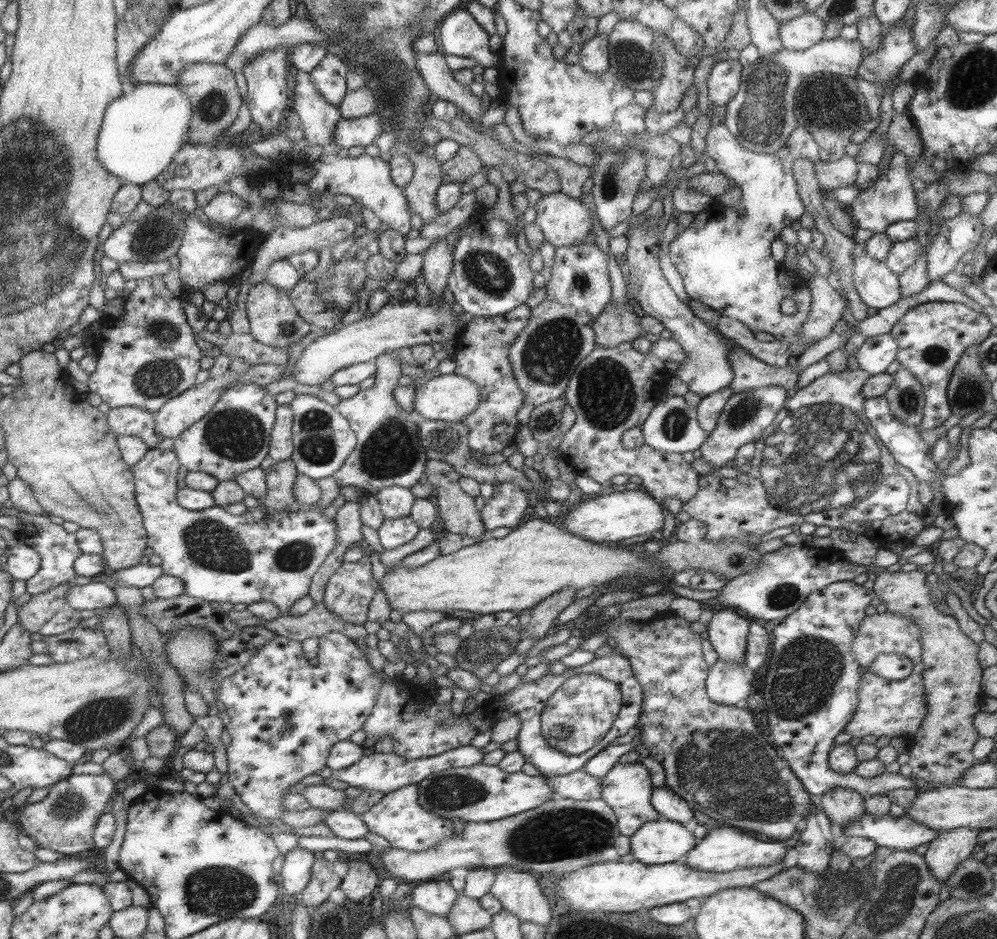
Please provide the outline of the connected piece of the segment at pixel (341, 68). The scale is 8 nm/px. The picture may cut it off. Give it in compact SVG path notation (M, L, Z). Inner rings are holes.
M329 51L326 56L309 71L309 78L315 90L333 106L343 100L348 91L345 87L345 74L350 70L349 64L337 52Z

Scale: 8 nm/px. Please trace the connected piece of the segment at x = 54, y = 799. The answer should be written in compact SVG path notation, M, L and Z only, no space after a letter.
M71 774L68 778L65 778L64 780L57 782L54 786L51 786L43 800L37 803L26 804L26 806L23 809L17 811L17 824L20 827L22 833L30 837L39 847L49 848L51 850L54 850L55 852L61 852L64 855L68 856L77 856L79 852L85 852L86 850L92 853L95 849L94 842L92 839L93 828L95 828L95 825L97 825L97 820L99 820L101 814L105 812L105 806L107 806L107 802L111 801L113 796L115 796L115 794L113 794L113 792L115 792L115 785L116 783L105 774L99 774L99 776L91 776L91 774Z

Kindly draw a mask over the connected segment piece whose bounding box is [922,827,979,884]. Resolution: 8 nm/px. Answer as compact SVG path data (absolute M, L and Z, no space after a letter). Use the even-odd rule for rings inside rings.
M969 827L939 831L937 838L928 842L927 850L922 855L928 874L943 884L961 860L972 856L971 852L978 840L978 831Z

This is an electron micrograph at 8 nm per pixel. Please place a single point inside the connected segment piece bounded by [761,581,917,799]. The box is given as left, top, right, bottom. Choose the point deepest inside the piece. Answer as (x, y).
(810, 688)

